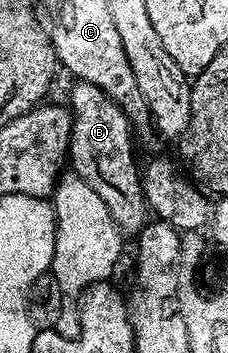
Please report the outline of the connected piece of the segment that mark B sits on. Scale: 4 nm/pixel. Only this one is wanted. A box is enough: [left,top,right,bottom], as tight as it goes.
[68,81,149,238]

